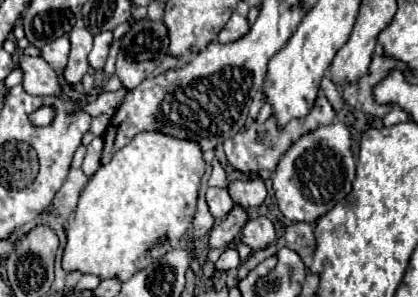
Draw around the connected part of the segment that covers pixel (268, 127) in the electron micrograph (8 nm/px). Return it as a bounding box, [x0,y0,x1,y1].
[224,93,336,171]

